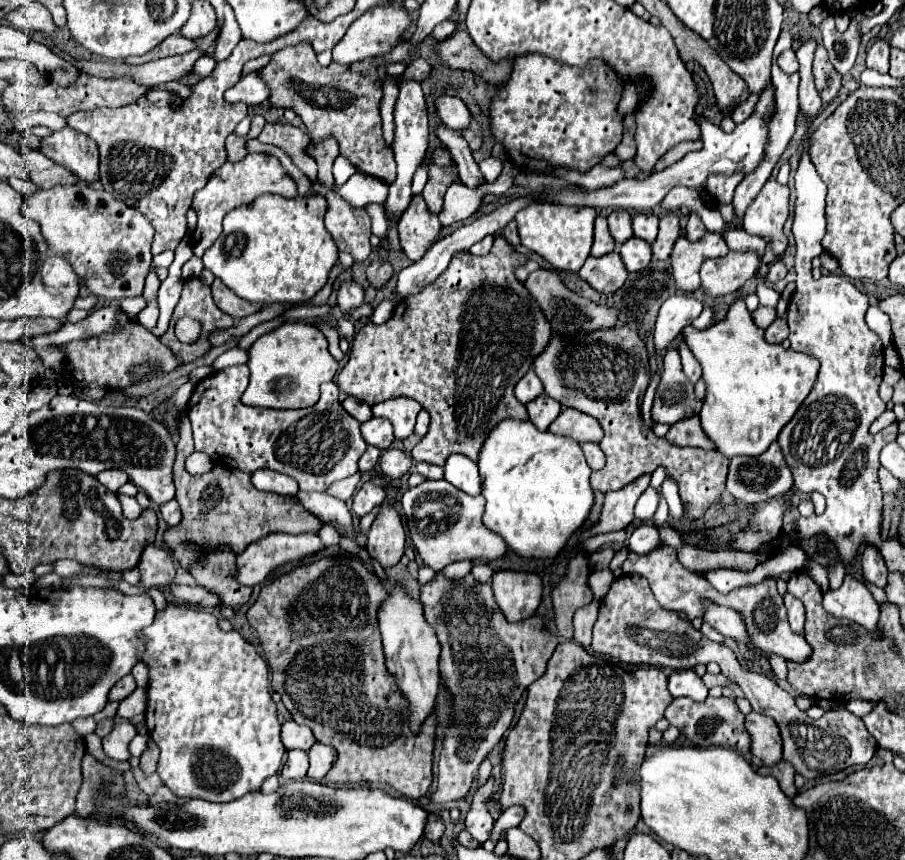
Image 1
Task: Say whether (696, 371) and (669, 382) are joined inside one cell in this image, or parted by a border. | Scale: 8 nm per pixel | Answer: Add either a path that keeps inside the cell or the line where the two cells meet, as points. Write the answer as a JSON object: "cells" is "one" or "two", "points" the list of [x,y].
{"cells":"two","points":[[677,346],[679,355],[681,356],[681,365],[684,374],[688,377],[689,383],[692,383],[694,385]]}

